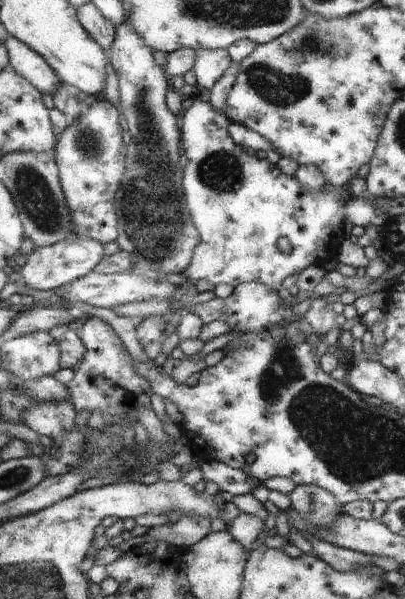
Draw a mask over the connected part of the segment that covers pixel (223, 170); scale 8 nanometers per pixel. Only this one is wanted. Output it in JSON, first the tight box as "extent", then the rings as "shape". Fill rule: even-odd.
{"extent":[179,99,347,290],"shape":[[[195,99],[193,103],[186,104],[182,114],[179,124],[187,158],[182,187],[192,223],[200,235],[200,243],[194,247],[192,263],[186,271],[182,271],[187,280],[209,281],[214,286],[225,283],[233,288],[257,282],[278,290],[286,277],[298,276],[312,265],[325,266],[328,261],[336,261],[341,242],[346,239],[344,221],[347,220],[347,205],[334,185],[320,189],[320,193],[310,193],[296,176],[282,173],[278,163],[274,165],[257,157],[256,151],[236,145],[229,132],[232,122],[214,109],[209,101],[204,103]],[[280,238],[288,240],[291,247],[288,253],[279,251],[276,243]]]}

